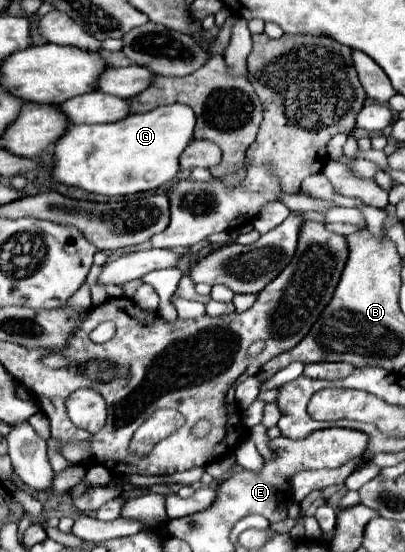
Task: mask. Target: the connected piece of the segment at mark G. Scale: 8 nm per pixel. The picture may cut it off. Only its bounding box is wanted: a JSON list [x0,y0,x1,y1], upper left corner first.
[50,104,196,196]

